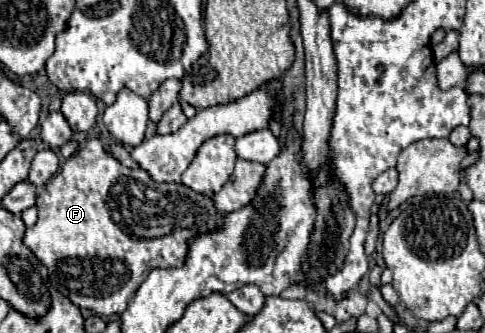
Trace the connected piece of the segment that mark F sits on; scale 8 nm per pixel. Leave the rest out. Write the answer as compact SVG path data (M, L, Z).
M90 138L86 146L80 148L54 178L50 178L38 194L36 206L38 222L32 228L26 228L24 244L48 268L54 290L98 316L122 314L140 282L144 282L155 267L184 266L192 238L220 230L224 218L224 212L214 206L212 196L198 194L184 184L156 184L146 170L132 170L120 164L104 150L98 138Z

